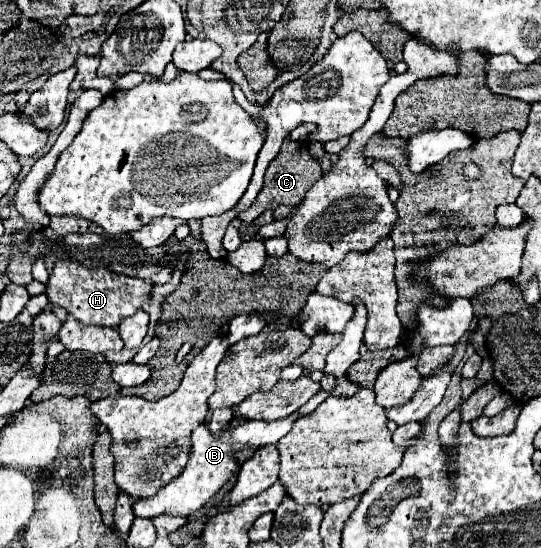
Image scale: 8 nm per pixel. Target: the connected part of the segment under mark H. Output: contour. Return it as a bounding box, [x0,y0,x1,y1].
[47,260,151,326]

